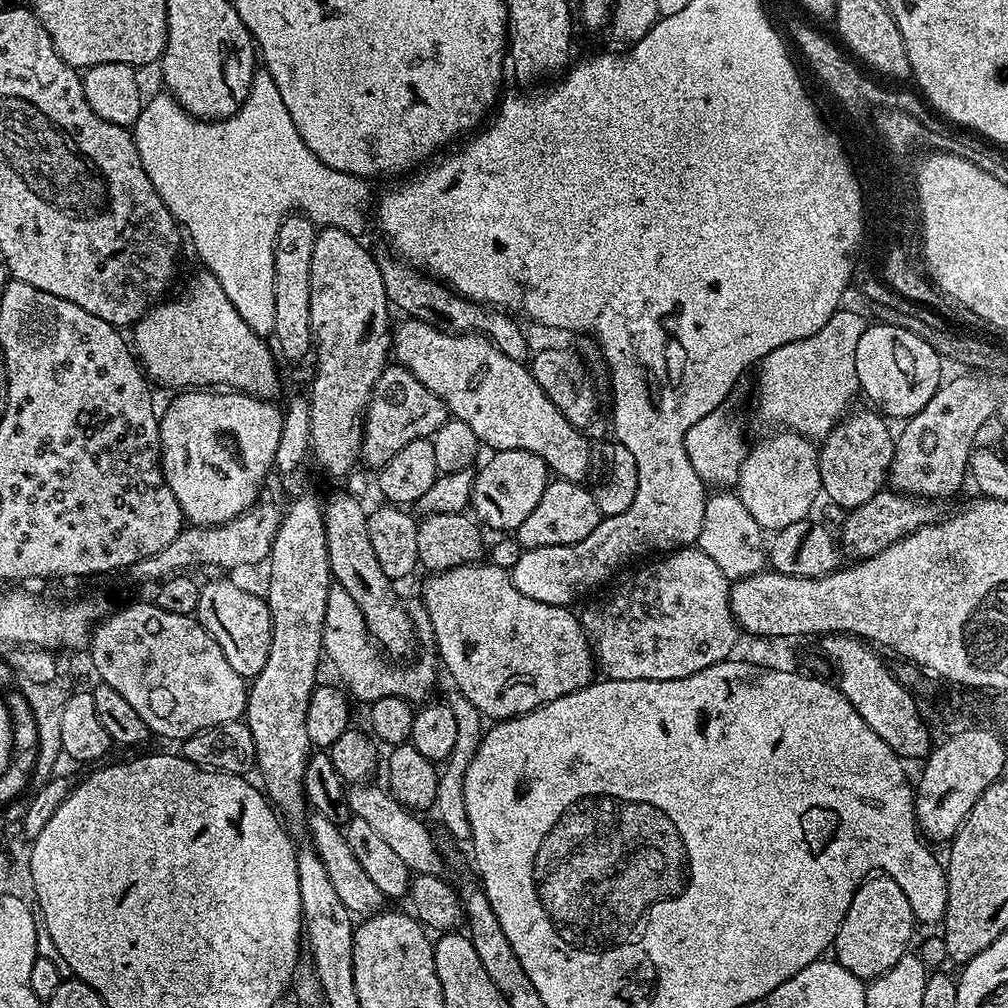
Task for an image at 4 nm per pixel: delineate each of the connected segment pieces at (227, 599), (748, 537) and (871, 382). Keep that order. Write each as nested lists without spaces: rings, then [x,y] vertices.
[[[212,580],[201,583],[198,594],[198,606],[195,617],[201,626],[222,646],[222,654],[226,654],[226,662],[239,676],[251,678],[257,676],[266,666],[266,658],[270,654],[270,610],[267,599],[263,595],[255,596],[247,592],[240,584],[232,580]]]
[[[718,490],[708,496],[706,512],[703,514],[702,531],[696,546],[709,555],[718,568],[731,581],[756,575],[765,569],[767,563],[764,531],[748,512],[737,493]]]
[[[872,322],[864,329],[860,388],[873,400],[885,417],[907,418],[918,414],[940,388],[942,358],[916,332],[893,324]]]

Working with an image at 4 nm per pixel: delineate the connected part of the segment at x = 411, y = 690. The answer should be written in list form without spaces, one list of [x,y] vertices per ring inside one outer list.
[[[337,584],[332,585],[327,594],[326,618],[323,619],[323,648],[323,655],[327,658],[327,661],[329,658],[339,678],[346,684],[347,693],[354,700],[356,698],[362,701],[362,704],[369,704],[386,697],[402,697],[409,702],[417,702],[416,700],[422,702],[428,698],[426,696],[430,692],[433,693],[437,685],[436,672],[438,662],[435,655],[433,653],[430,653],[431,655],[424,654],[410,666],[388,661],[370,636],[365,619],[362,618],[362,612],[358,609],[358,604],[354,602],[354,598],[346,592],[344,587]]]

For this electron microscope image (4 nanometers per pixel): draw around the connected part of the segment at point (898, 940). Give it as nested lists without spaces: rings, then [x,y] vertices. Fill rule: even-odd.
[[[883,874],[873,875],[857,888],[846,910],[846,918],[842,918],[842,926],[834,941],[834,958],[846,966],[850,974],[871,982],[906,955],[912,940],[912,927],[916,928],[917,924],[900,880],[891,880]]]

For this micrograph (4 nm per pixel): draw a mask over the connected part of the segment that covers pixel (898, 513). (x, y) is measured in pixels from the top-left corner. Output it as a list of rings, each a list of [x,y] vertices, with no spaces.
[[[882,490],[870,498],[870,502],[864,502],[862,506],[851,509],[848,516],[838,528],[838,540],[843,551],[852,555],[852,558],[863,558],[865,556],[877,556],[882,554],[890,546],[910,534],[914,534],[919,528],[927,524],[935,524],[941,519],[942,513],[935,499],[917,498],[899,494],[894,490]]]

